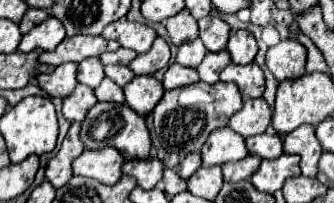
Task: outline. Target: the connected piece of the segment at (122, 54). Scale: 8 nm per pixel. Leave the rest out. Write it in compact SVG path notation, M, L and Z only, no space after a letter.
M119 47L119 49L113 51L113 53L103 53L103 55L99 55L99 59L103 61L103 65L111 65L111 63L129 65L135 57L137 57L137 53L131 51L131 49L125 49L125 47Z

